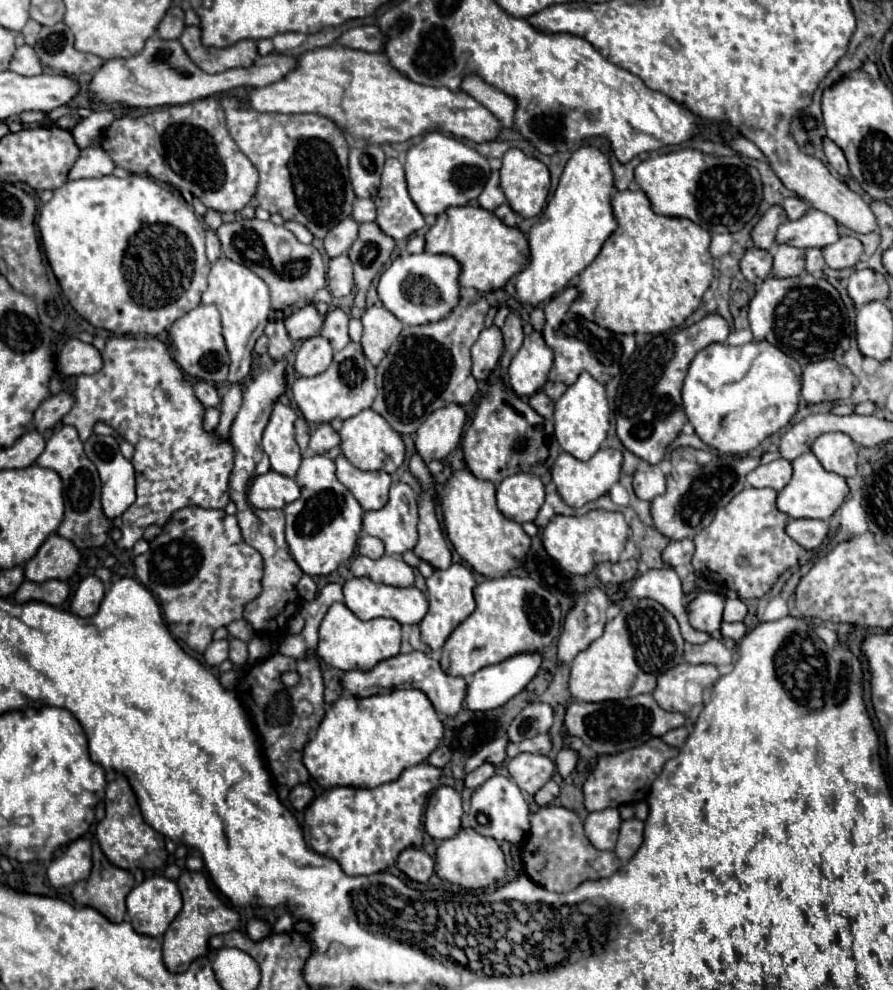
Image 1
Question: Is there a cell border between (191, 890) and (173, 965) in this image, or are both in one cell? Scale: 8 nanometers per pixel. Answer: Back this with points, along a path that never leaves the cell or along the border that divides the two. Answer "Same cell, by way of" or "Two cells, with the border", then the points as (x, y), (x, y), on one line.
Same cell, by way of (175, 941), (170, 953)

